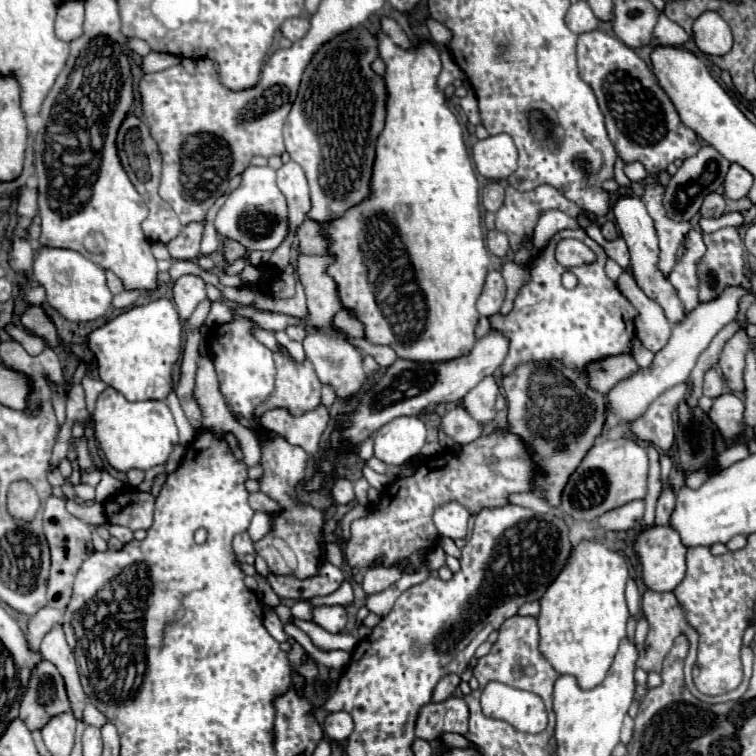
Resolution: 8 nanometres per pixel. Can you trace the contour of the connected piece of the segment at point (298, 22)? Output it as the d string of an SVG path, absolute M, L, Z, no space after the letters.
M288 18L282 26L280 26L280 34L292 42L300 40L306 32L308 32L308 20L306 18Z

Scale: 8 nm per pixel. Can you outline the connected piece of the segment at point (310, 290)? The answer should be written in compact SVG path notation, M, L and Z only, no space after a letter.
M326 252L326 254L298 254L296 272L298 272L300 284L304 286L306 308L308 308L308 316L304 318L304 322L306 322L306 326L312 328L312 332L308 332L306 338L302 340L302 346L304 346L306 356L314 364L320 382L332 386L336 398L348 400L364 386L366 372L364 372L364 364L362 364L362 352L356 346L352 346L348 342L348 336L340 328L336 328L334 322L332 322L332 318L344 308L342 300L338 296L338 284L328 274L328 266L332 262L334 262L332 252Z

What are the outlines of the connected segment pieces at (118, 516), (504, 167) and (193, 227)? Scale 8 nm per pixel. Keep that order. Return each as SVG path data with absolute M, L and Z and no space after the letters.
M124 488L104 502L104 514L108 524L122 524L130 530L152 526L154 496L138 488Z
M508 134L488 136L472 146L472 158L478 172L488 180L506 180L518 162L518 150Z
M204 222L184 226L182 234L166 244L172 258L176 258L176 260L194 260L196 256L200 256L202 232L204 232Z

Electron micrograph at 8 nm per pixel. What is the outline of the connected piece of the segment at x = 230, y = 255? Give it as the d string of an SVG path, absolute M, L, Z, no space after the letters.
M228 240L226 242L226 246L224 246L224 252L226 252L226 258L228 258L228 262L232 262L232 260L236 260L236 258L240 258L240 256L248 256L248 252L246 252L246 248L244 246L240 246L240 244L234 244L232 240Z

